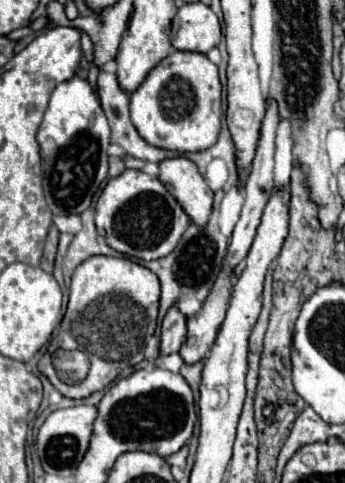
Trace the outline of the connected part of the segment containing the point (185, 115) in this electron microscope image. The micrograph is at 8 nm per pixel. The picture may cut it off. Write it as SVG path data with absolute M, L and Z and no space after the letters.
M175 50L163 58L145 78L145 82L131 92L131 122L137 132L153 146L199 152L217 142L221 130L221 82L217 66L199 52Z

